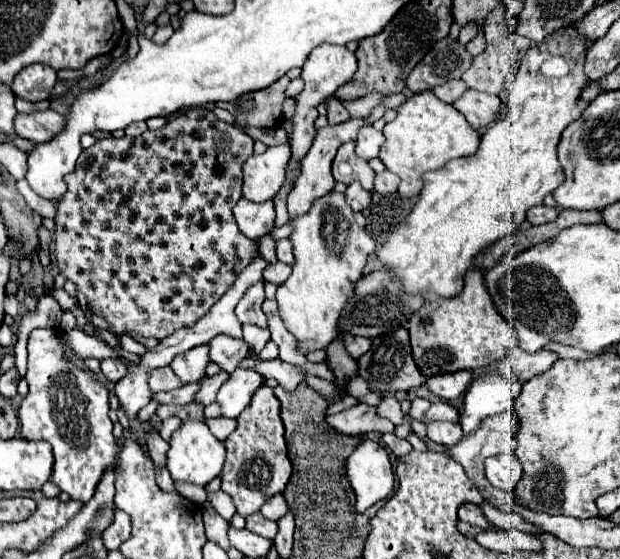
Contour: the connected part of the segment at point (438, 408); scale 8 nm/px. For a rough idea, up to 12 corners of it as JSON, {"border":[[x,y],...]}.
{"border":[[435,402],[423,416],[423,424],[433,420],[457,422],[459,412],[447,402]]}

